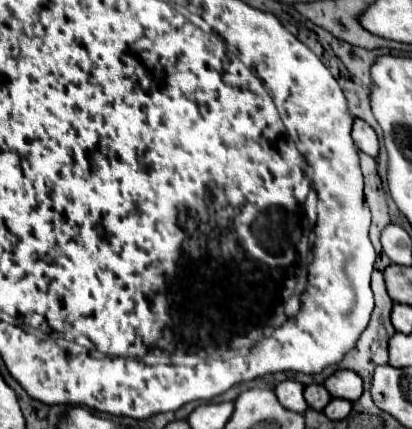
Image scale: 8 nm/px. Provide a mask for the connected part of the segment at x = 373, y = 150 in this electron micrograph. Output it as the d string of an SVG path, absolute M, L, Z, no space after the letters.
M355 118L351 136L353 136L353 142L357 144L357 148L361 152L365 152L371 158L377 158L379 156L379 140L377 140L377 134L375 134L375 130L367 122Z

